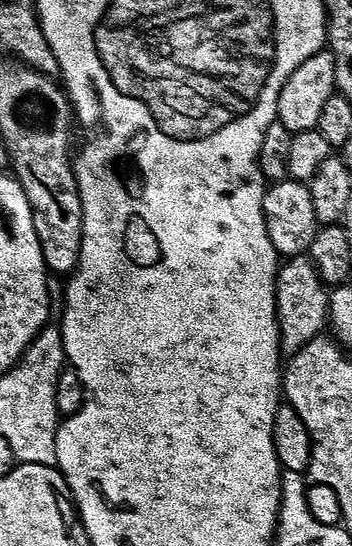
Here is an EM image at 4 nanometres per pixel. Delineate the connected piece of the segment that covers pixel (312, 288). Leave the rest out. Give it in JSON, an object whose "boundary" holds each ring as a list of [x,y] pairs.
{"boundary":[[[289,256],[278,265],[275,308],[282,355],[288,356],[299,352],[303,344],[318,337],[326,329],[329,321],[329,296],[330,291],[315,272],[313,262],[307,256]]]}

